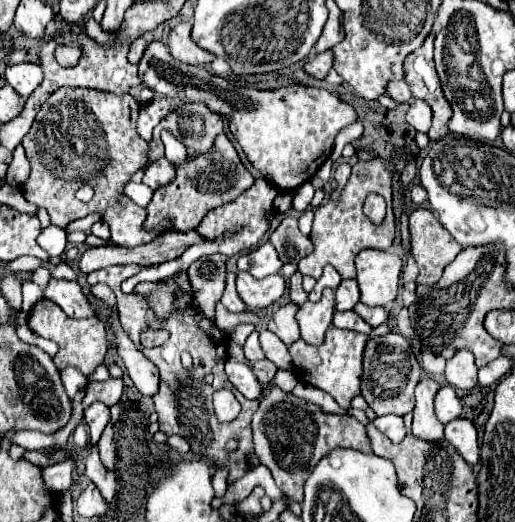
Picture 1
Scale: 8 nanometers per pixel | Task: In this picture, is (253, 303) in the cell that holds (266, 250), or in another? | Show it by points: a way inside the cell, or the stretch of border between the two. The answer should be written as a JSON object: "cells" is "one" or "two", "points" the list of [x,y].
{"cells":"two","points":[[239,271],[245,271],[246,273],[252,274],[255,278],[258,279],[266,278],[267,276],[271,276],[271,274],[280,273]]}

